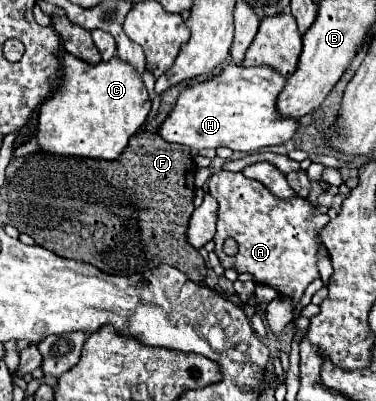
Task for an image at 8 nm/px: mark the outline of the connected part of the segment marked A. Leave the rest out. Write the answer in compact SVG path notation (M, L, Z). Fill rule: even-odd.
M217 171L209 179L209 193L219 201L219 219L215 241L215 255L225 269L235 269L237 273L251 273L253 281L259 285L273 287L281 297L289 297L293 307L299 301L311 281L319 277L317 269L317 239L315 235L329 223L329 215L319 213L303 197L279 199L269 193L269 189L245 177L243 173ZM235 237L239 243L239 253L229 257L223 253L223 241Z

